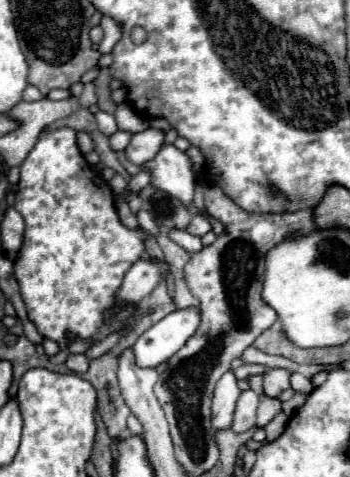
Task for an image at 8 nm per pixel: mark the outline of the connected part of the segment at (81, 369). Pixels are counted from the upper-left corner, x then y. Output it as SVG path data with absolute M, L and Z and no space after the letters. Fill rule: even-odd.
M69 354L65 364L71 372L77 374L83 374L89 368L89 361L84 354Z

